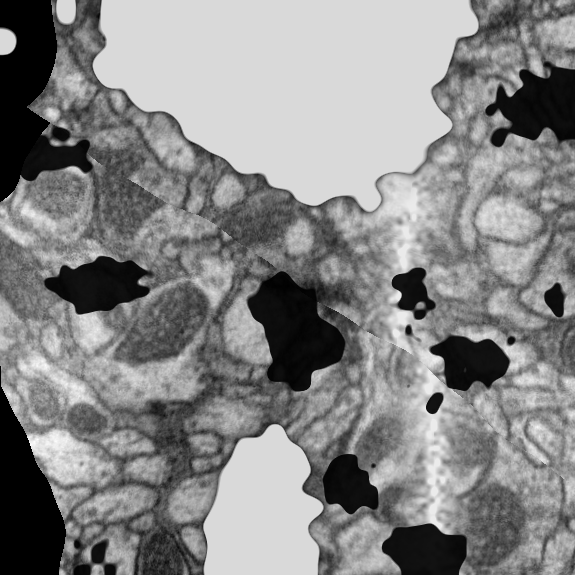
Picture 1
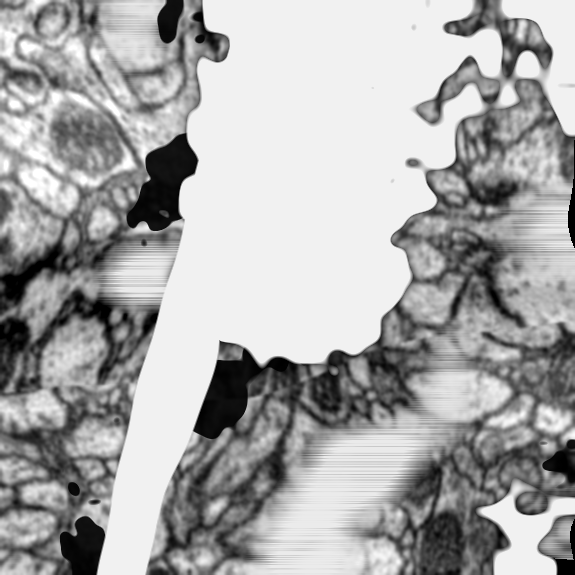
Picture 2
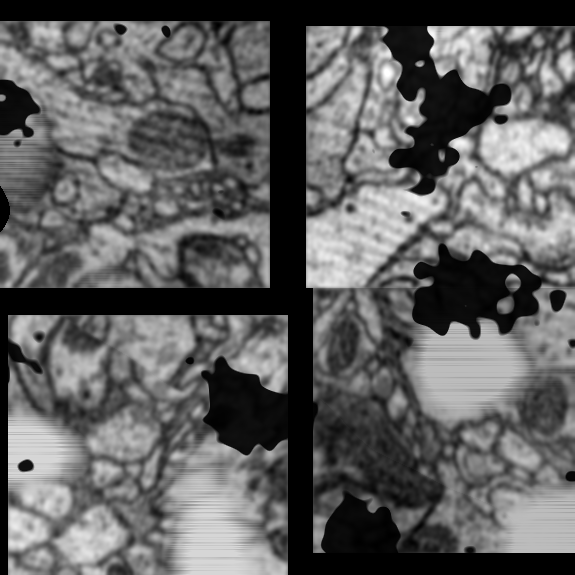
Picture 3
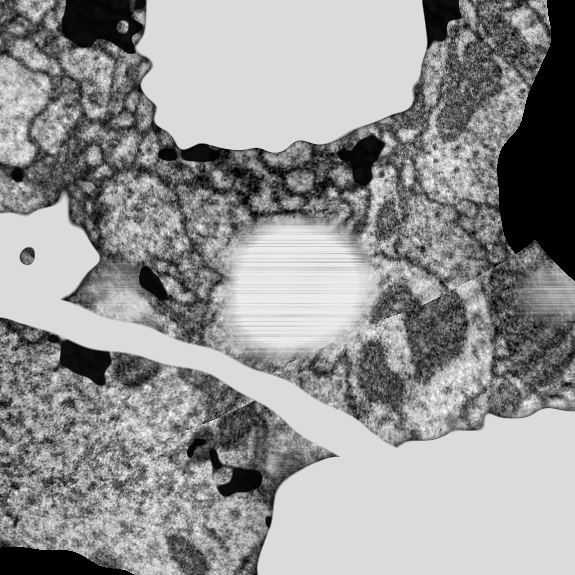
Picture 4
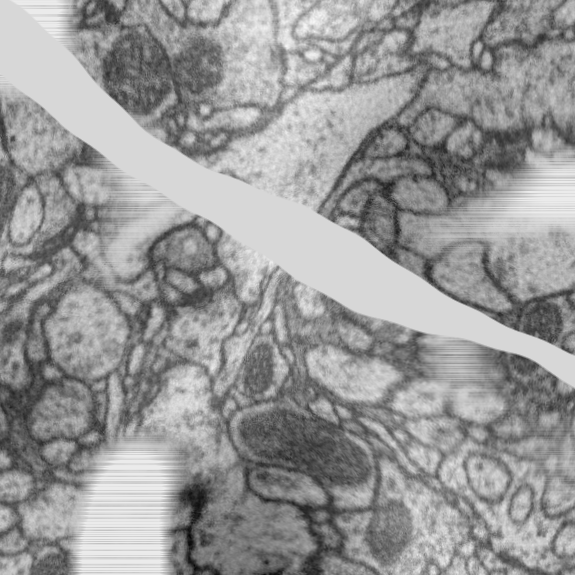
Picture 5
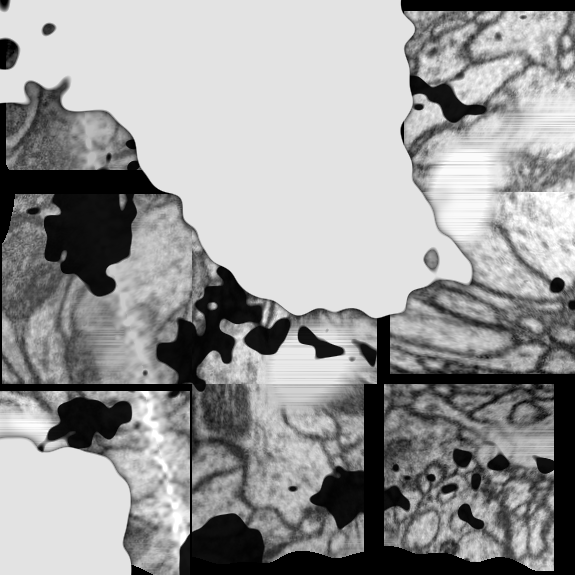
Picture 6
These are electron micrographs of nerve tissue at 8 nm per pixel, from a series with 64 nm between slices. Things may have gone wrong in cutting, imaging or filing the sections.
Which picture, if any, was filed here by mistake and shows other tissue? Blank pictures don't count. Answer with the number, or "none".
4

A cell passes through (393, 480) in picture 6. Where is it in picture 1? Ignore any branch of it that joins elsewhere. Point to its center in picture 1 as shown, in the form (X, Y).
(504, 525)

